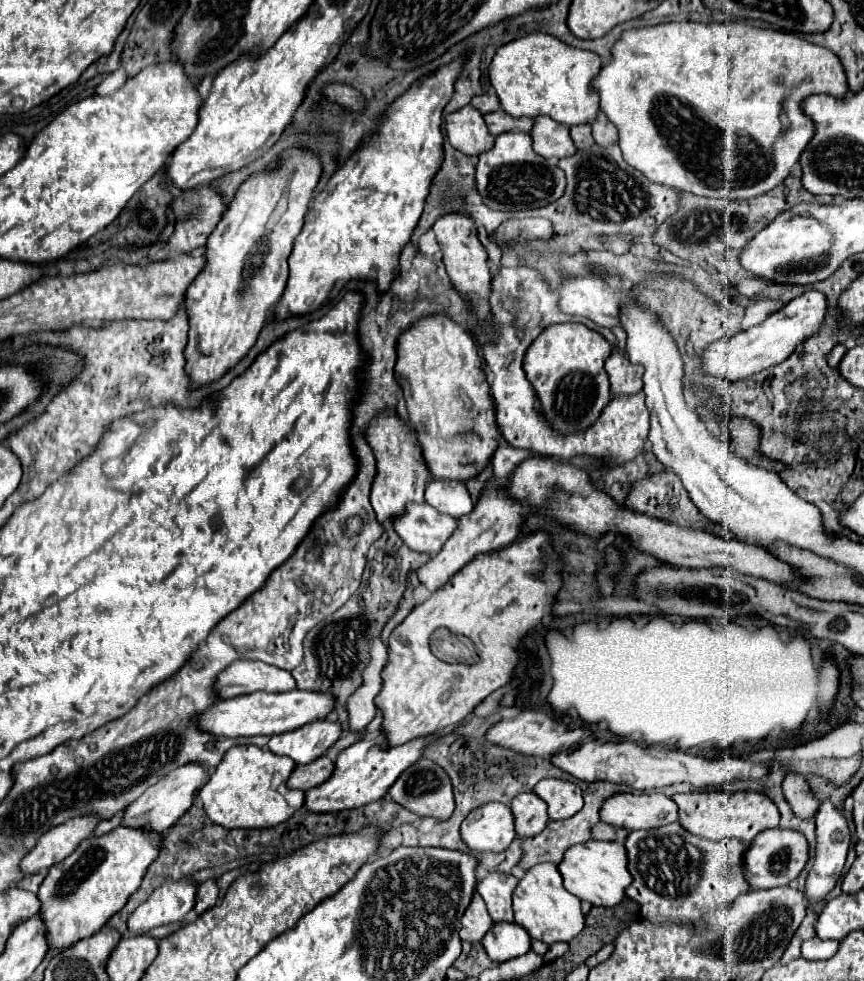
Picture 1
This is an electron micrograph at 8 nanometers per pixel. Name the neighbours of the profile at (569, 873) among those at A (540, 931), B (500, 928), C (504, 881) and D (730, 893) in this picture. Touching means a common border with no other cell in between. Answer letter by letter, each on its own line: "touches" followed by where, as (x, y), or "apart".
A: touches (564, 884)
B: apart
C: apart
D: touches (627, 868)

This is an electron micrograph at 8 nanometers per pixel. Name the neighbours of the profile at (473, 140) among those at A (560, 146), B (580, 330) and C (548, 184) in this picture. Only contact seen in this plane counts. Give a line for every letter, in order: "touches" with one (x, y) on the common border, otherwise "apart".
A: apart
B: apart
C: touches (488, 149)

